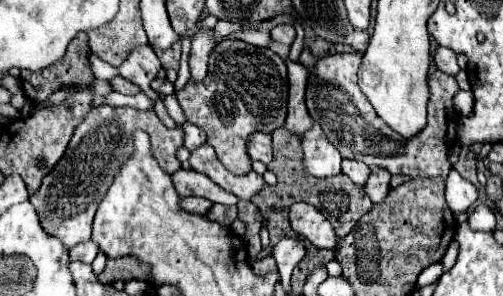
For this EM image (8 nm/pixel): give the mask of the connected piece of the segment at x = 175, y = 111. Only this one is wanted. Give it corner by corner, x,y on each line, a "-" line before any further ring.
167,95
167,97
163,99
163,103
165,103
171,119
173,119
177,125
187,123
187,117
185,117
185,113
183,113
183,109
181,109
181,105
179,105
179,101
177,101
175,95

